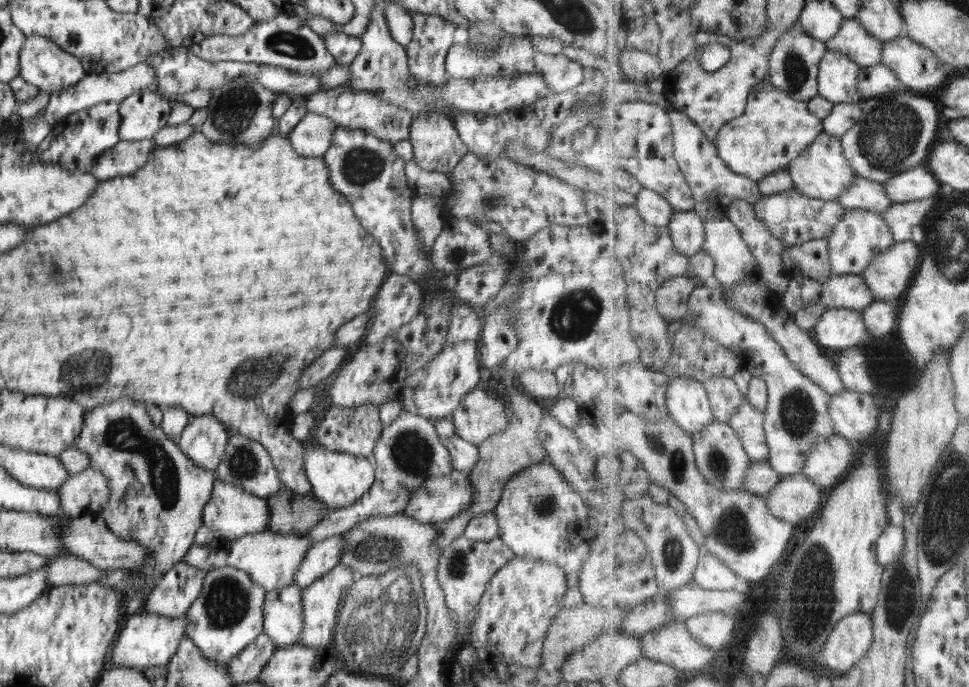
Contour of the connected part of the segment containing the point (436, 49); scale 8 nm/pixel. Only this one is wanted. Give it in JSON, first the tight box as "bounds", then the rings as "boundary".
{"bounds":[405,13,457,91],"boundary":[[[411,13],[414,25],[412,41],[405,47],[407,50],[409,71],[416,79],[428,81],[435,91],[441,91],[447,84],[448,76],[445,69],[445,56],[452,47],[454,31],[457,26],[440,15]]]}

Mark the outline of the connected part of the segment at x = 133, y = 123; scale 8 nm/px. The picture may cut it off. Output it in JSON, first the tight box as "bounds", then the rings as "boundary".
{"bounds":[119,90,170,142],"boundary":[[[139,90],[132,93],[119,103],[121,116],[119,126],[120,141],[134,142],[136,140],[152,139],[160,129],[167,126],[170,111],[170,100],[166,95],[162,95],[156,90]]]}

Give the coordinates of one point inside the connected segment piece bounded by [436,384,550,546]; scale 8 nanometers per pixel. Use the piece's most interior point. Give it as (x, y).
(518, 446)

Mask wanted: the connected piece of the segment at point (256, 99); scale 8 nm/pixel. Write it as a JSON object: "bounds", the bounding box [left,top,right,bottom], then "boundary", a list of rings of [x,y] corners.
{"bounds":[199,77,277,147],"boundary":[[[236,77],[228,81],[224,86],[214,89],[211,99],[209,100],[209,115],[204,124],[201,124],[199,130],[204,136],[218,144],[237,145],[245,144],[248,146],[259,147],[259,144],[276,128],[276,119],[272,114],[272,107],[275,103],[277,93],[273,90],[263,87],[255,80],[244,77]]]}

